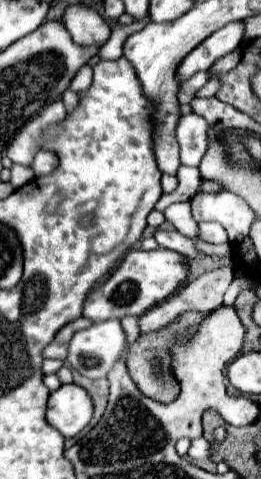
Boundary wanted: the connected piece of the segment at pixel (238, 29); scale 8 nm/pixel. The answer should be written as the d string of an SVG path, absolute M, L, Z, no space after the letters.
M232 22L232 24L226 24L224 28L216 30L204 42L200 42L176 68L176 82L178 84L186 82L196 72L210 68L218 58L222 58L224 54L238 48L240 40L242 40L242 32L244 32L244 24Z

